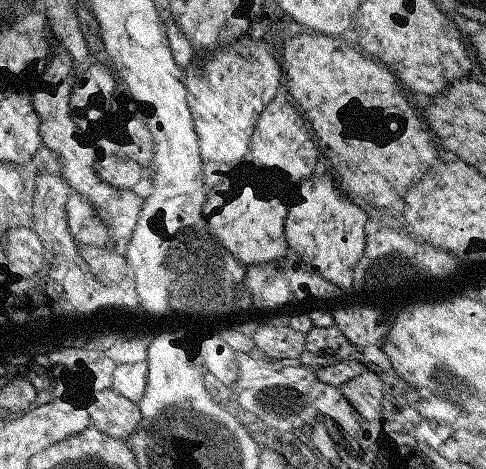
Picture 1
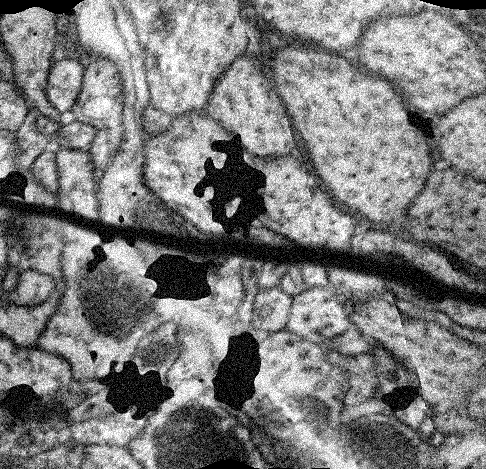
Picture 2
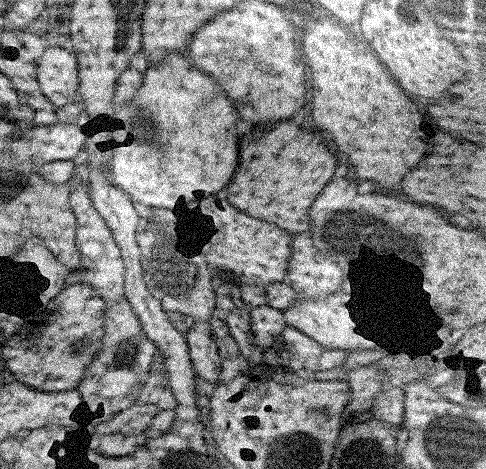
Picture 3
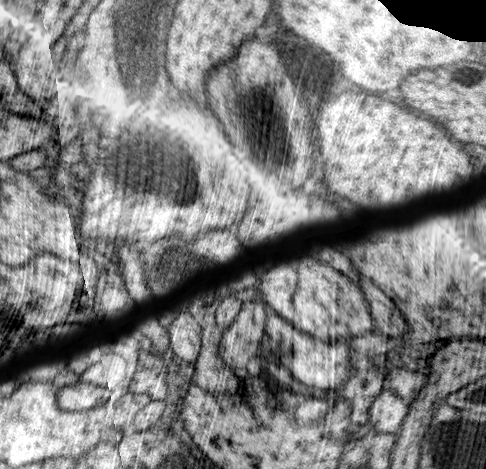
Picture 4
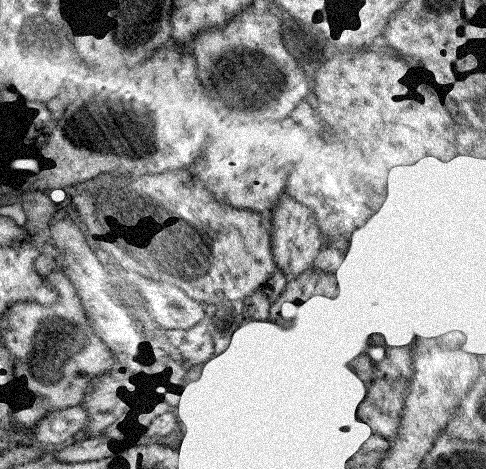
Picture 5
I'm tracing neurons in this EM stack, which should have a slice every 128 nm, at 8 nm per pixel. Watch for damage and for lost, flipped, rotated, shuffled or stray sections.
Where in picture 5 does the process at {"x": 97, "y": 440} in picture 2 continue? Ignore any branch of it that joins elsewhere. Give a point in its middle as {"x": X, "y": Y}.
{"x": 95, "y": 448}

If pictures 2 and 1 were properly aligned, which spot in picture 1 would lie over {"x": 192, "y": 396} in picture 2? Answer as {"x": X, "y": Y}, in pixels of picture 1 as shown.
{"x": 170, "y": 384}

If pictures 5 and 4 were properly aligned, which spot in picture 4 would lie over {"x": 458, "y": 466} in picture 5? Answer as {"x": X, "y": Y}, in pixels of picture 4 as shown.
{"x": 461, "y": 439}

